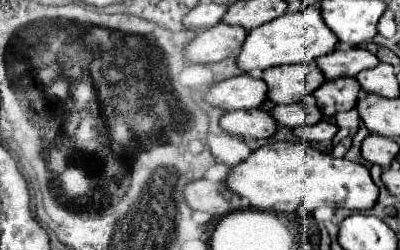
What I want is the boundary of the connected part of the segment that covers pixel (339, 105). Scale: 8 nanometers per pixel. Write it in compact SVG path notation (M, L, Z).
M336 78L326 80L316 92L318 108L324 116L334 116L342 110L352 110L360 98L360 84L356 78Z

